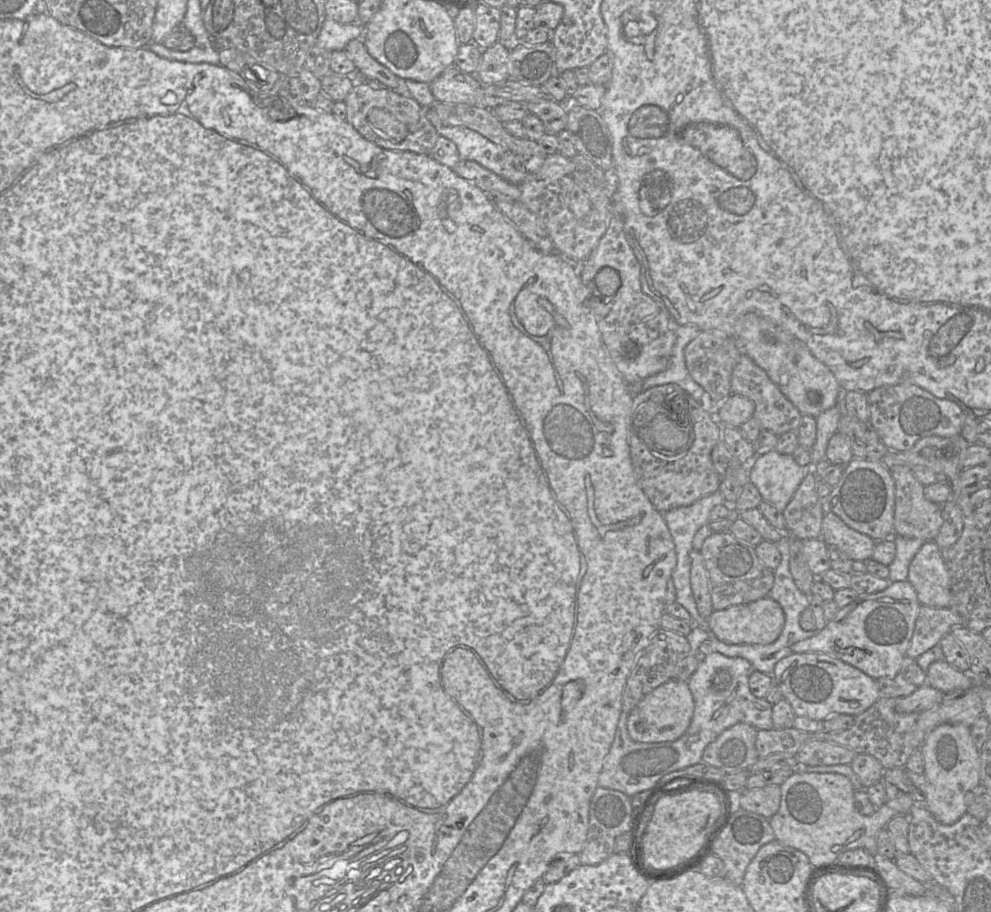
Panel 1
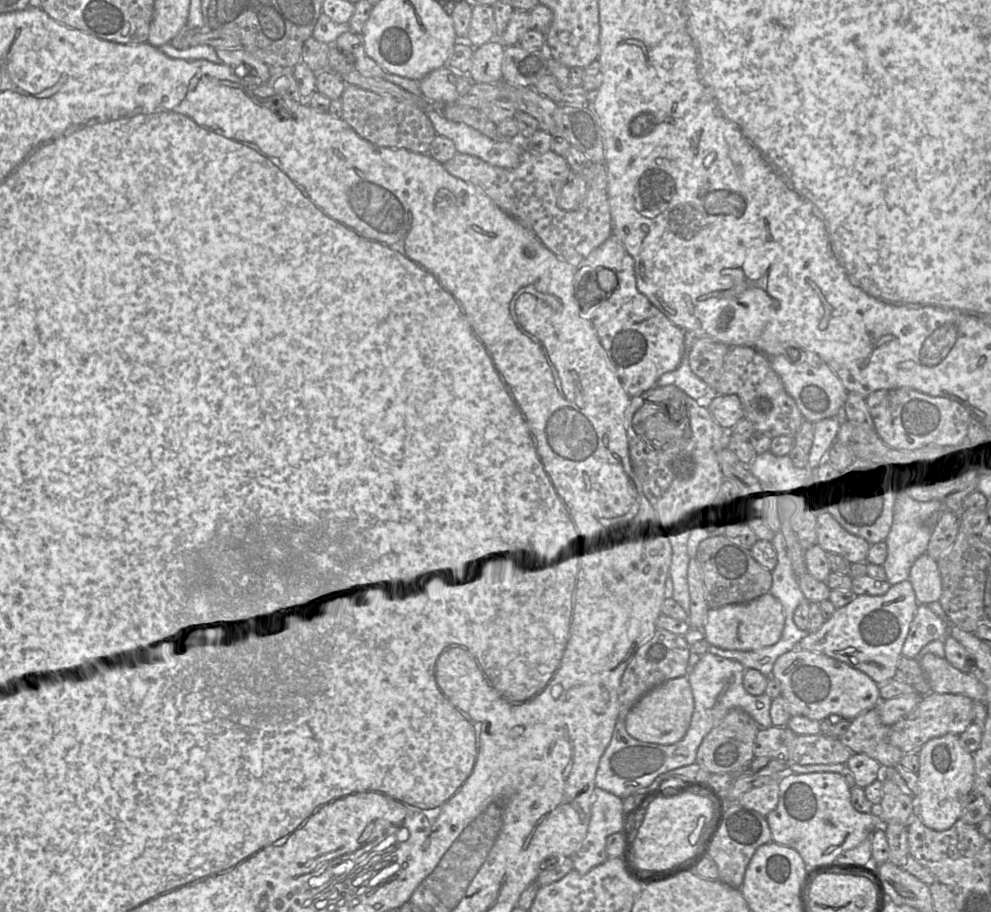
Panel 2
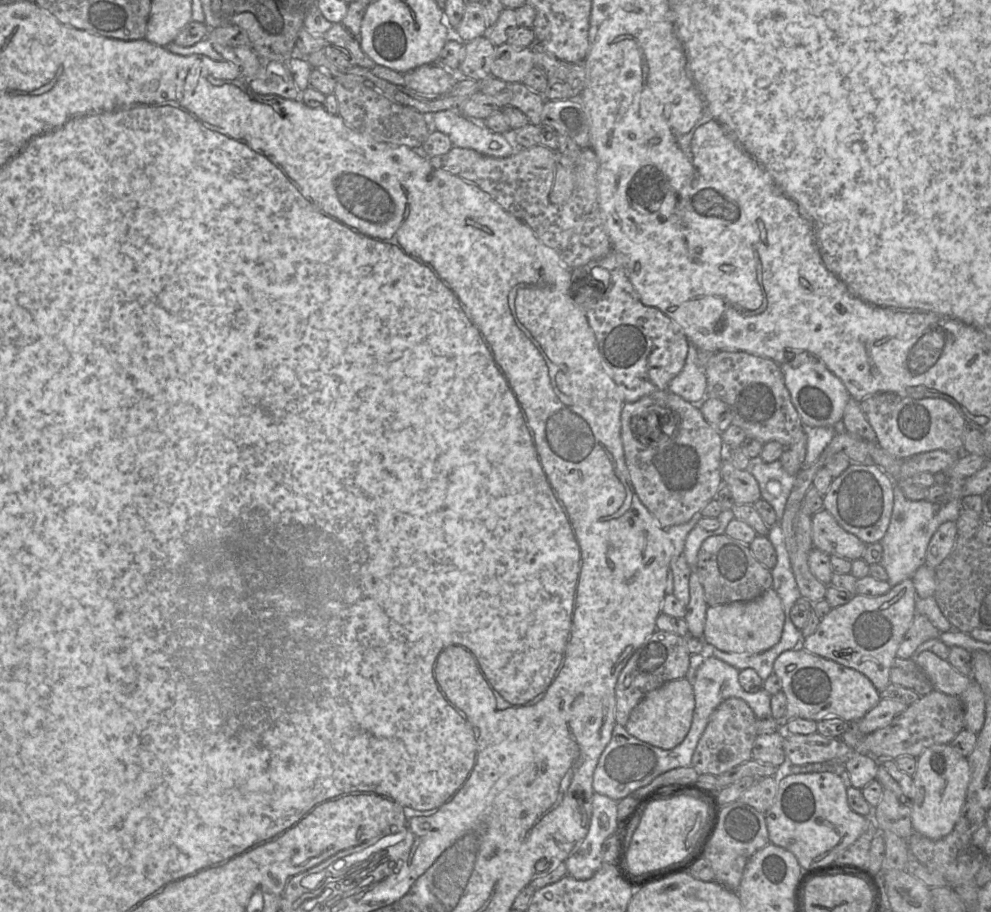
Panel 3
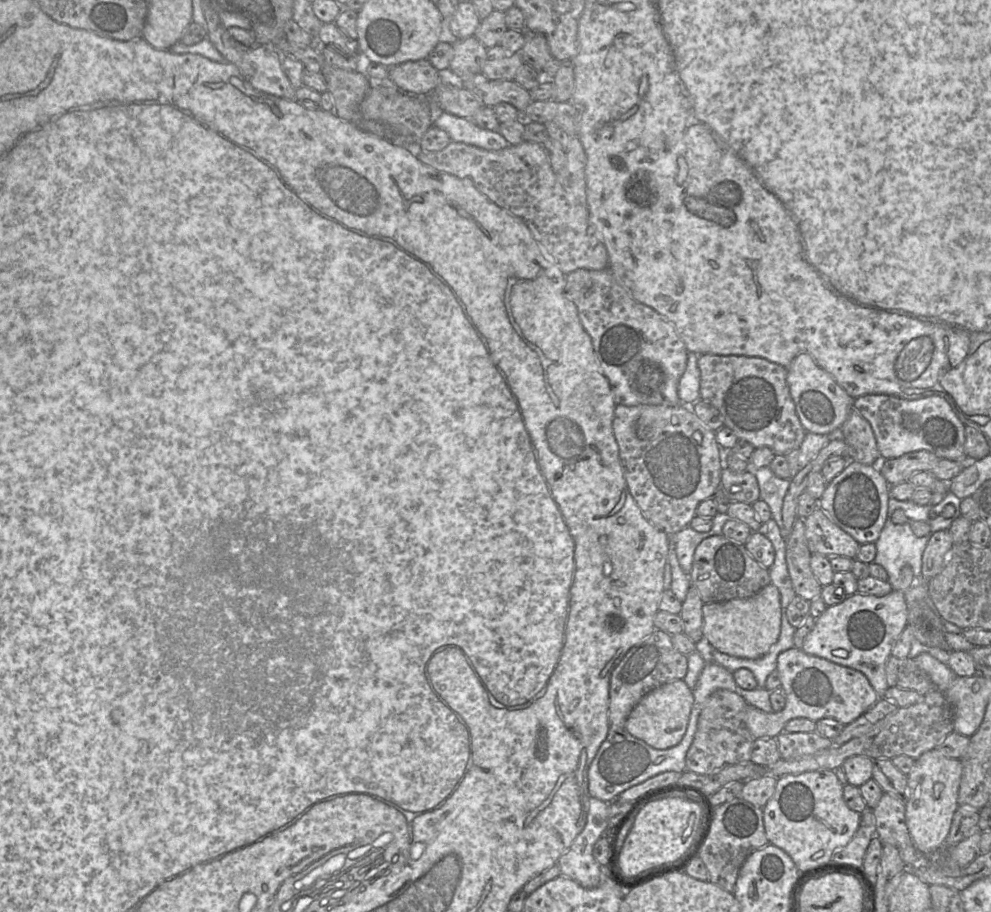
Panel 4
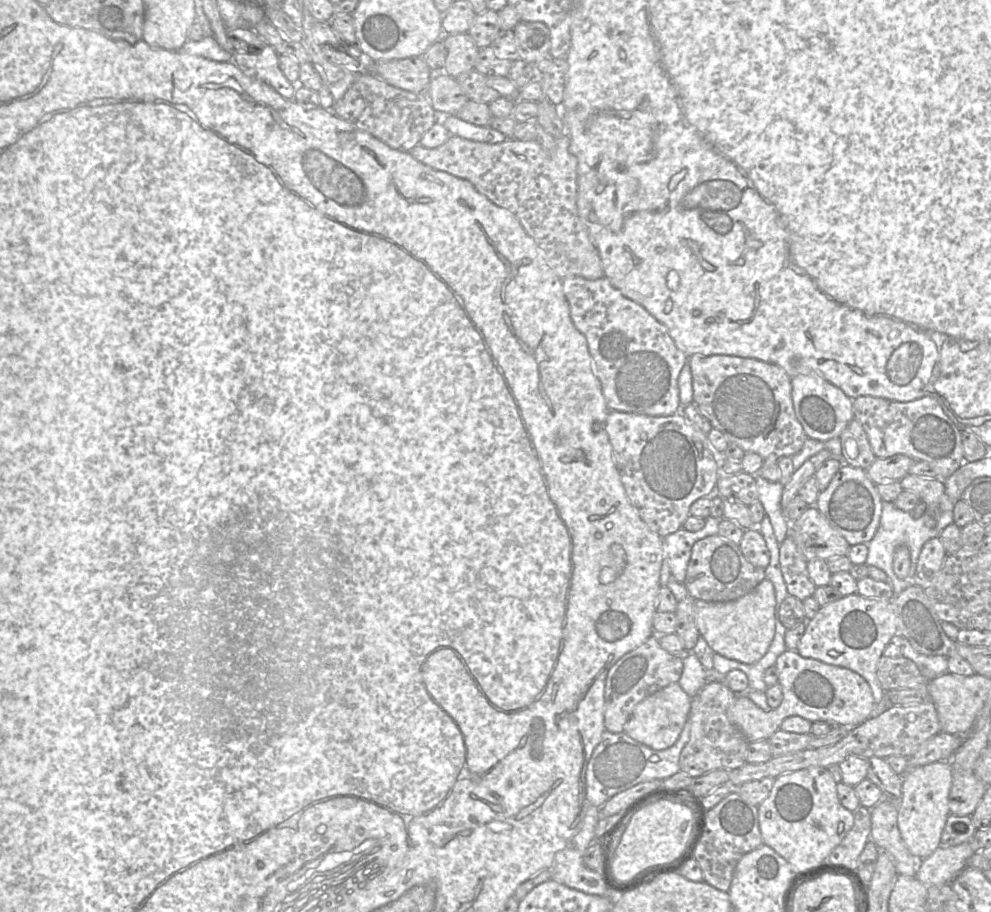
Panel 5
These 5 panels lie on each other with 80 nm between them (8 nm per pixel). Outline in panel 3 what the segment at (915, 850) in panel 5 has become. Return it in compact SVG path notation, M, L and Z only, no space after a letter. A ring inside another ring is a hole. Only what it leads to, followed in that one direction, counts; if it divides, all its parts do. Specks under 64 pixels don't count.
M935 744L922 751L913 774L914 798L909 804L914 832L939 840L950 834L967 800L971 780L968 757L961 755L950 744Z

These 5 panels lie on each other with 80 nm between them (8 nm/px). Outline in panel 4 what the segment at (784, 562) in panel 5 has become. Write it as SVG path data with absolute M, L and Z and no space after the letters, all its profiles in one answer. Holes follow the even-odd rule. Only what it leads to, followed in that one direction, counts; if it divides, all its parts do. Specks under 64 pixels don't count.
M798 518L786 539L786 563L796 595L808 601L819 597L823 587L812 572L811 556L804 518Z

